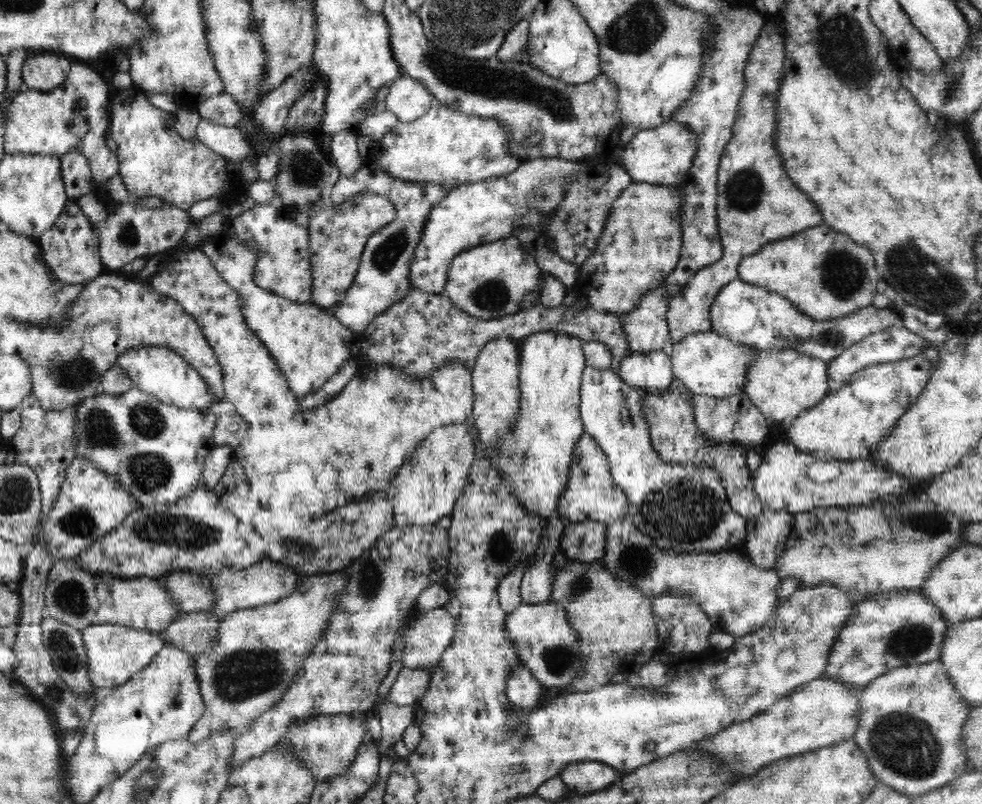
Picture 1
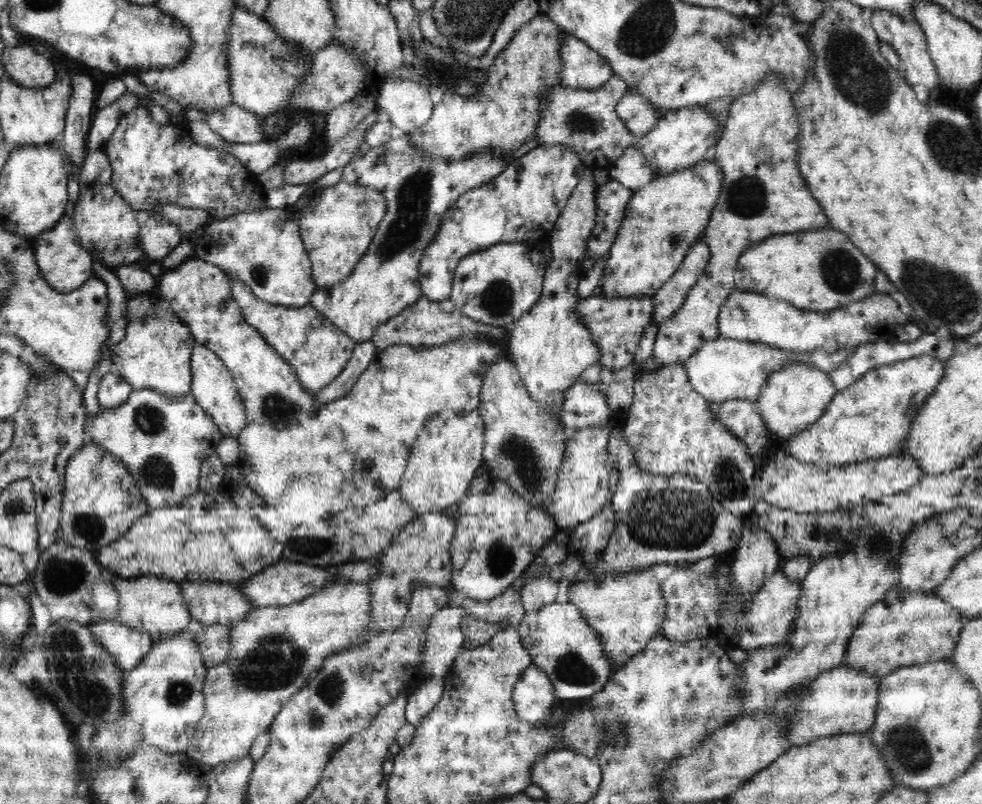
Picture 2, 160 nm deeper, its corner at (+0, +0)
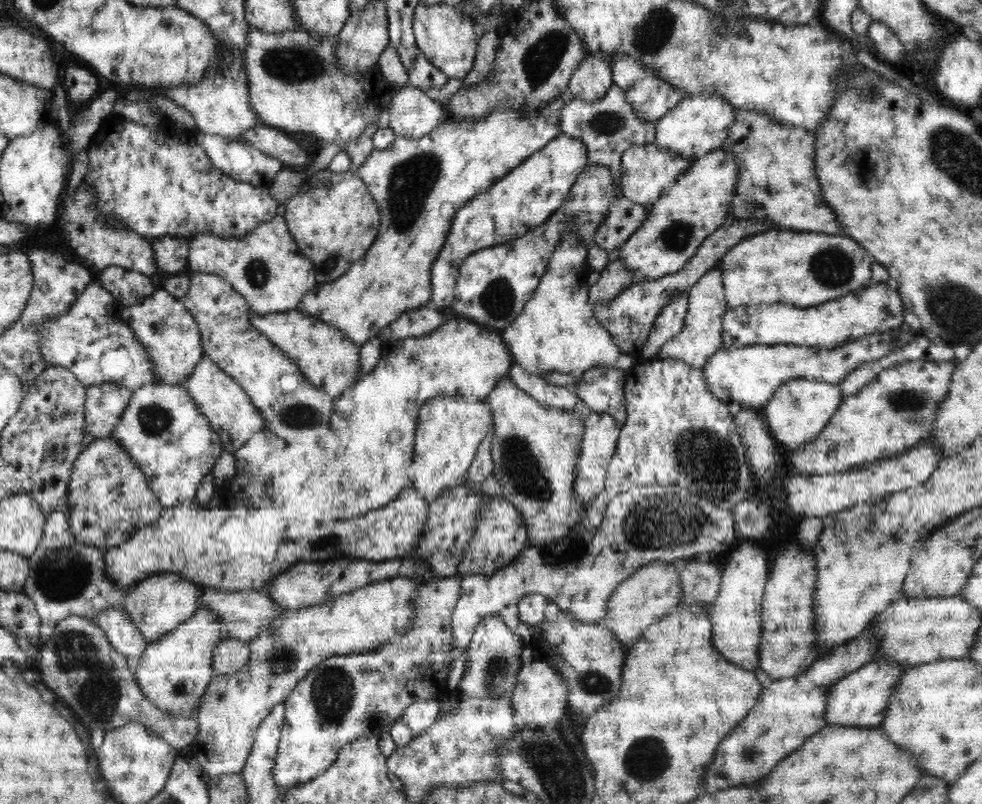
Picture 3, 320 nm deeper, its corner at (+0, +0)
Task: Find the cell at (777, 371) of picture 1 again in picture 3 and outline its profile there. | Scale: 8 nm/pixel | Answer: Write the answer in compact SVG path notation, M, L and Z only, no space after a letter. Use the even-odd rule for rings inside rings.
M794 379L782 385L761 409L774 440L792 450L802 448L816 440L826 428L834 413L844 400L839 384L828 384L819 380Z

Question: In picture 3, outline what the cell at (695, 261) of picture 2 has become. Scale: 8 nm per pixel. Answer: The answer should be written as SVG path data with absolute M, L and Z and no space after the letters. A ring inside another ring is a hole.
M682 293L674 297L674 300L664 308L664 312L654 322L650 338L641 352L647 361L657 358L659 350L664 344L668 344L670 340L680 336L680 332L684 330L684 324L686 324L688 310L689 293Z

